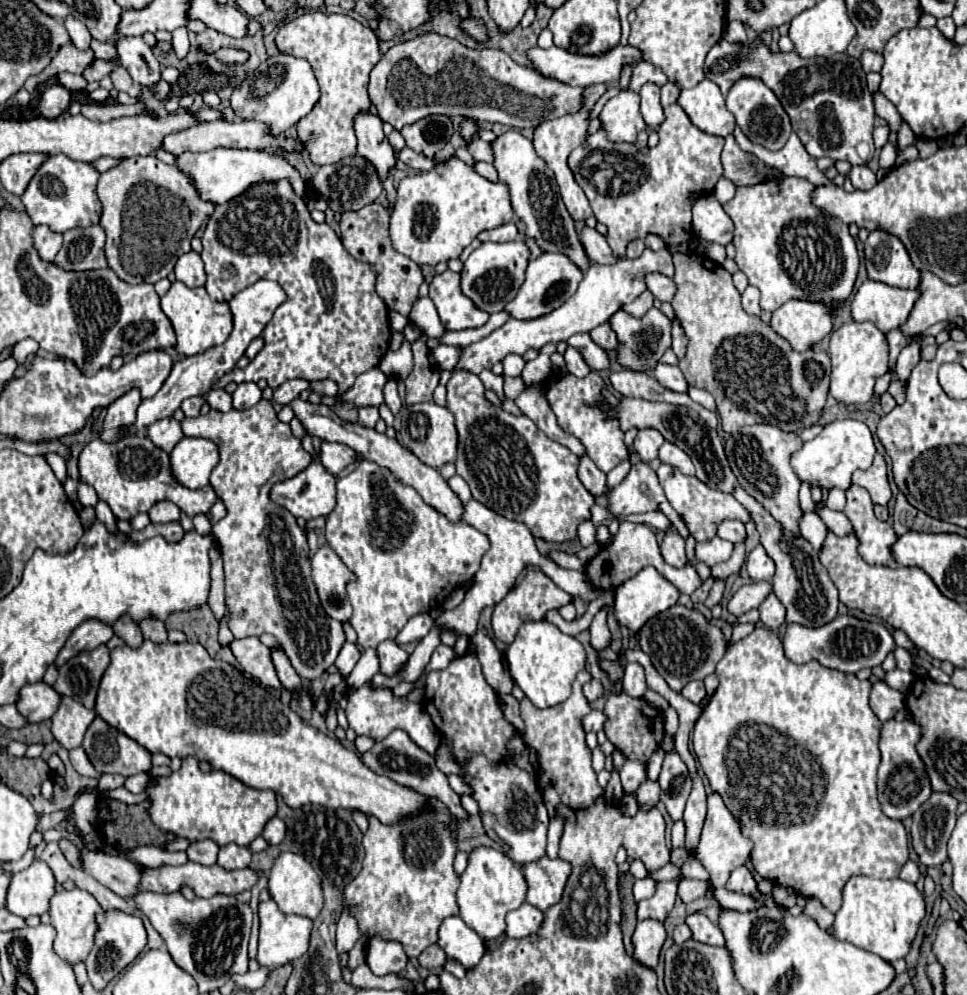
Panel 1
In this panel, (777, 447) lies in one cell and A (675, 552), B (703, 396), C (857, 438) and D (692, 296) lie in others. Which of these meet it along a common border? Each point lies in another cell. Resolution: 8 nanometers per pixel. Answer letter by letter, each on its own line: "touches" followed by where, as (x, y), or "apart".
A: apart
B: apart
C: touches (791, 463)
D: touches (766, 423)

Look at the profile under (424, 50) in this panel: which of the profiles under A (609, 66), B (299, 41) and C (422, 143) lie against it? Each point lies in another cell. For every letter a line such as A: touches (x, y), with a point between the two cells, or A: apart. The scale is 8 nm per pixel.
A: touches (555, 79)
B: touches (368, 80)
C: touches (423, 118)

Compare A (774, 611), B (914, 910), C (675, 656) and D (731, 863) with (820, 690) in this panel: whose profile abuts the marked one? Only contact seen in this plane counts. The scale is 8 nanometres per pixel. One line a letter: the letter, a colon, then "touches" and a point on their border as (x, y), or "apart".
A: touches (767, 627)
B: touches (860, 875)
C: touches (721, 658)
D: touches (737, 822)

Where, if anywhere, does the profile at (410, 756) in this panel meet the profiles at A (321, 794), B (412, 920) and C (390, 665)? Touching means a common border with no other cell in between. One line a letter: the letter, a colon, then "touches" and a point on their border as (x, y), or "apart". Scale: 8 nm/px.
A: touches (389, 778)
B: touches (441, 802)
C: apart

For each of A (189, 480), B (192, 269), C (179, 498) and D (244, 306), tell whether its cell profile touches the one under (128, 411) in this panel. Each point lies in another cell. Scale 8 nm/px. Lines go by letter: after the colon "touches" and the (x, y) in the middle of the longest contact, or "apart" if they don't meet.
A: apart
B: apart
C: touches (112, 442)
D: touches (134, 418)

